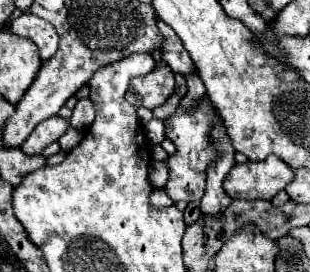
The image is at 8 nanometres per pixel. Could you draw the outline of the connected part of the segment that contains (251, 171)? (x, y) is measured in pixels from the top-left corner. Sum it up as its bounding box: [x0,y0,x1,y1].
[224,155,294,199]

